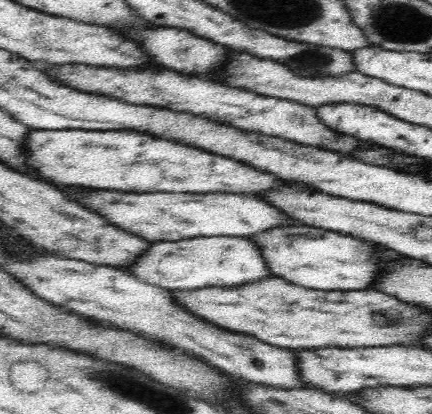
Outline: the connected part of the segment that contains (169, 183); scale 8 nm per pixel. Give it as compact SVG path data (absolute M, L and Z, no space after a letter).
M31 131L29 137L29 163L39 169L43 177L59 185L83 185L91 189L105 191L135 191L135 193L151 193L151 191L167 191L167 193L233 193L233 195L251 195L251 197L267 197L277 187L297 185L295 181L283 181L267 171L259 171L251 165L239 163L237 159L229 159L223 155L215 155L203 151L199 147L143 135L137 131Z

